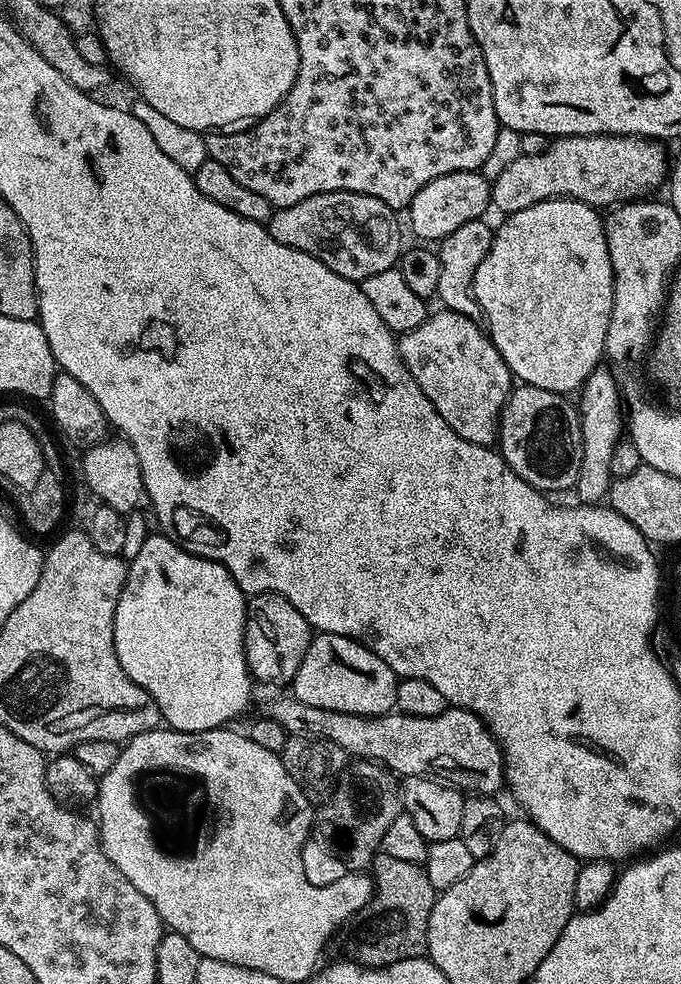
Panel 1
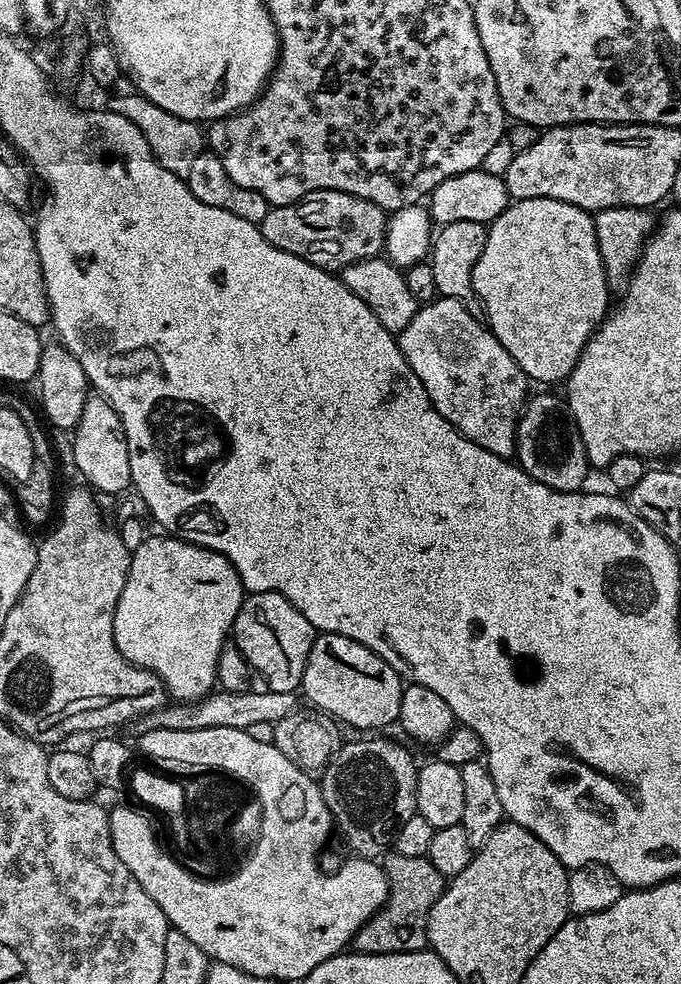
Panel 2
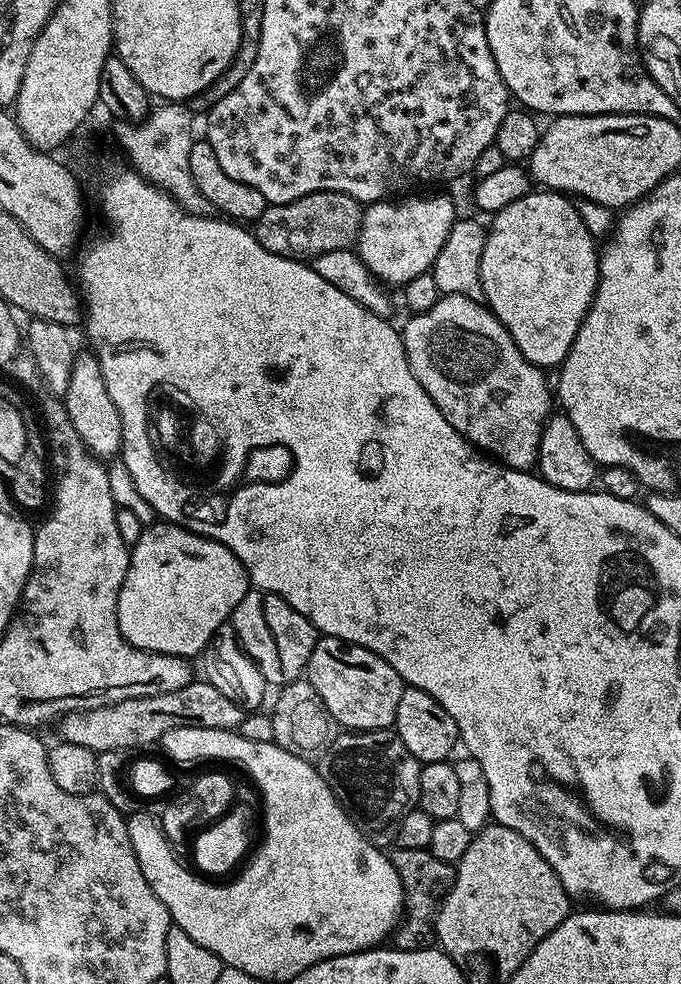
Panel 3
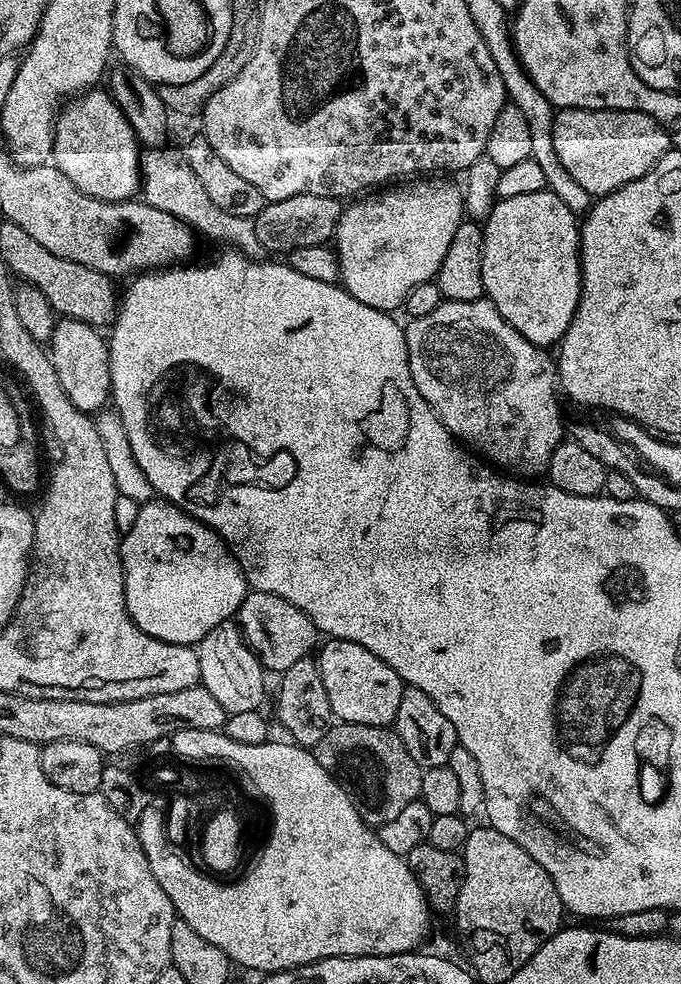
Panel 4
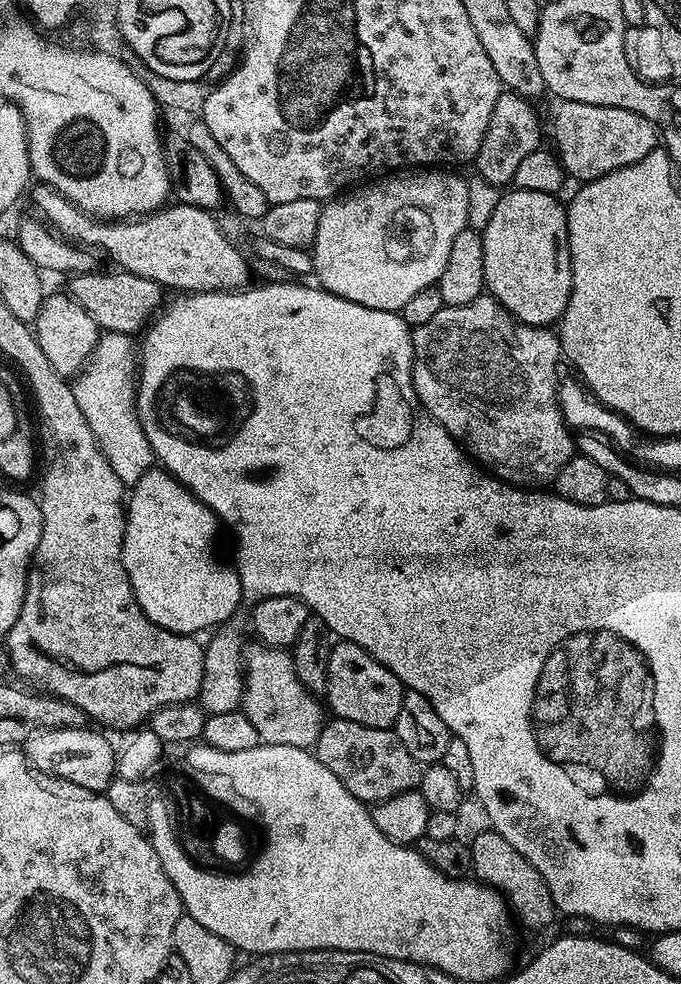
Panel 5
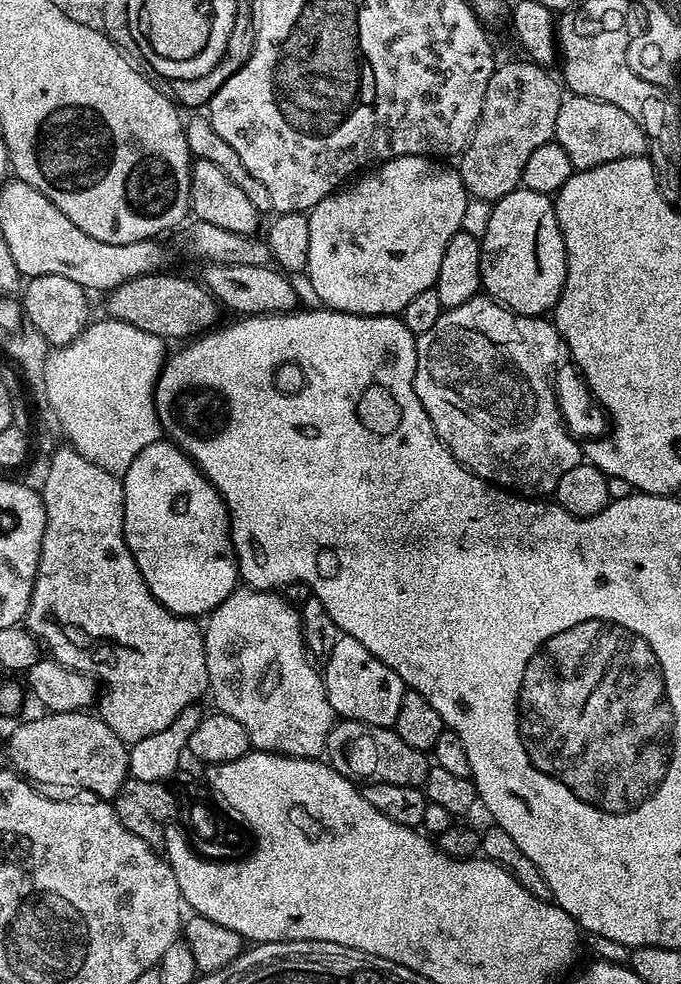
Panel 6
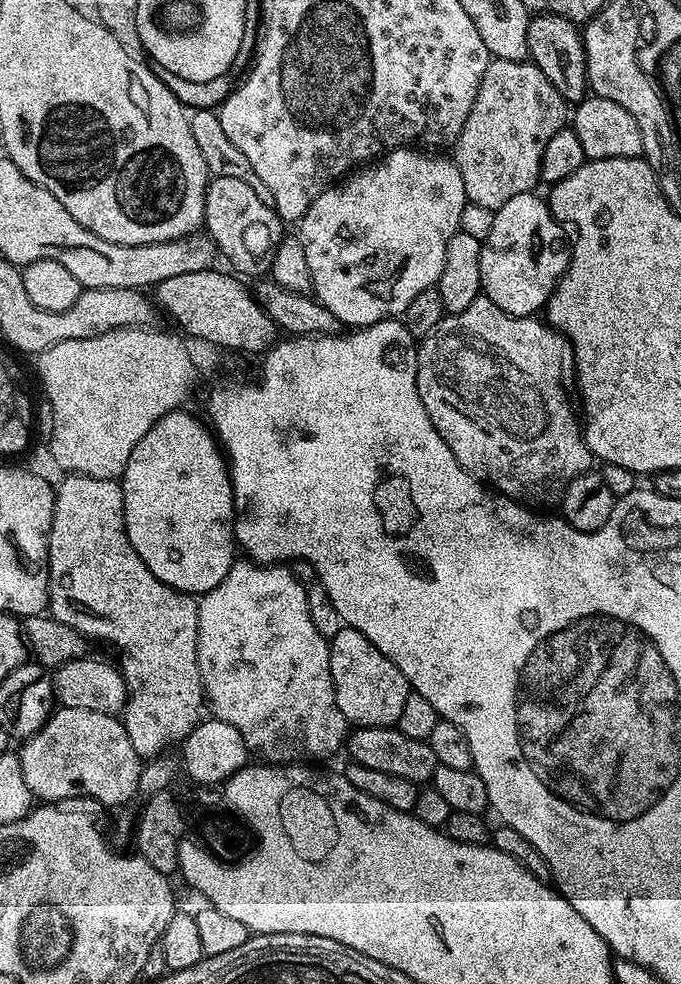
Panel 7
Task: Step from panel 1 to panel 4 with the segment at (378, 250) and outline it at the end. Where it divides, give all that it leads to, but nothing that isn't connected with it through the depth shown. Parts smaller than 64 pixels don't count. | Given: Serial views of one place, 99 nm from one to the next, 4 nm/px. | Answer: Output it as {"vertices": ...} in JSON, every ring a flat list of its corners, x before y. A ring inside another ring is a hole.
{"vertices":[[294,194,294,198,282,198,265,203,264,208,254,217,254,230,258,234,258,242,270,254,287,254,294,250,302,250,302,246,318,246,328,244,335,237,336,227,340,225,342,204,335,196,323,196,322,194]]}

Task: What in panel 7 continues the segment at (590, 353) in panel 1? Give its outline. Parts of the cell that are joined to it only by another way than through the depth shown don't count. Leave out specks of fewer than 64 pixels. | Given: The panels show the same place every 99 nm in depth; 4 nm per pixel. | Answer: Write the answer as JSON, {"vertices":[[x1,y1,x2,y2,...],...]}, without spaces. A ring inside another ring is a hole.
{"vertices":[[527,192,526,194,518,194,518,198,510,198,510,202,506,202,501,208,495,209,496,217,494,218,494,226,490,226,490,234,480,245,480,286,483,295,488,297,490,302,494,302,494,306,498,306,498,310,502,310,511,316,536,316,537,313,547,305,548,299,552,297,552,291,556,289,556,283,564,276,564,271,568,268,570,259,569,241,564,241,565,225,561,224,552,211,548,209,547,203,543,199,540,200,536,194]]}

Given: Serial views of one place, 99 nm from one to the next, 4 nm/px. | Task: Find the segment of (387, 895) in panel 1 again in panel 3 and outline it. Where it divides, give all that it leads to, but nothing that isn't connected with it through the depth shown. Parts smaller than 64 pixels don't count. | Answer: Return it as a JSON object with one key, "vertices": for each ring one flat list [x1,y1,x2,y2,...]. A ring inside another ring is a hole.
{"vertices":[[399,846,393,847,390,859,394,870,398,870,398,878,404,891,404,914,402,923,394,933,394,944,403,952,421,952,424,948,433,947,436,938,436,913,440,903,448,897,449,890,456,881,456,870,453,865,442,862,442,858,434,858,427,848,410,850]]}

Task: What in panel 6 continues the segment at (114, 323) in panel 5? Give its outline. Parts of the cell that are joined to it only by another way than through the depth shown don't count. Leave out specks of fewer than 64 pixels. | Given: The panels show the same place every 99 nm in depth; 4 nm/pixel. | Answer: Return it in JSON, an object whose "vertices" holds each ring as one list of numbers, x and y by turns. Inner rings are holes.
{"vertices":[[161,270,139,276,130,282,122,282,122,286,113,288,107,293,106,299,108,301,105,302,104,308,108,312,105,313,113,320,121,320,130,326,138,326,138,330,146,330,168,342,180,339,183,341,185,338,192,338,197,334,209,331,217,323,217,300,213,298,212,293,204,287,199,279,187,280,184,276,171,276,170,273,171,271]]}

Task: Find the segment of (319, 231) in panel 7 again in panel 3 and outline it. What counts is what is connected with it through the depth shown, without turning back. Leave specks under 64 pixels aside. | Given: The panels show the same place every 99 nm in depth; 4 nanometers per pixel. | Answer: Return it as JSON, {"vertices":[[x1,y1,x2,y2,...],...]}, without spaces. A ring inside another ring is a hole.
{"vertices":[[420,194,405,195,399,202,392,198,379,200,377,204,367,205,363,209,364,223,360,229,358,251,362,262,366,262,376,279,388,286,403,286,410,282,410,278,418,278,418,274,429,271,438,258,438,250,442,250,442,242,446,242,446,234,450,234,450,226,458,218,450,197,416,195]]}

